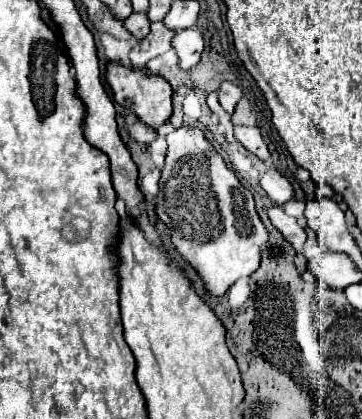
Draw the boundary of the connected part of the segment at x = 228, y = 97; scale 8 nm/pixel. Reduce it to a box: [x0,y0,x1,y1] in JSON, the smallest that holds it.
[218,81,242,113]

